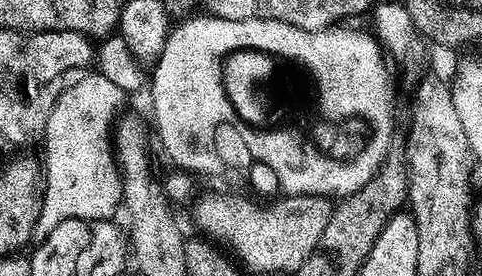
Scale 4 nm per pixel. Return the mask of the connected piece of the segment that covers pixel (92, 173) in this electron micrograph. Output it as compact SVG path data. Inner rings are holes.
M92 73L79 79L68 91L63 91L50 108L47 115L47 128L43 130L42 142L47 143L47 156L41 159L41 202L39 216L35 222L34 238L41 241L61 221L70 219L111 219L114 211L120 209L123 202L123 180L117 151L113 146L113 128L115 118L123 107L125 93L109 81L109 77Z

